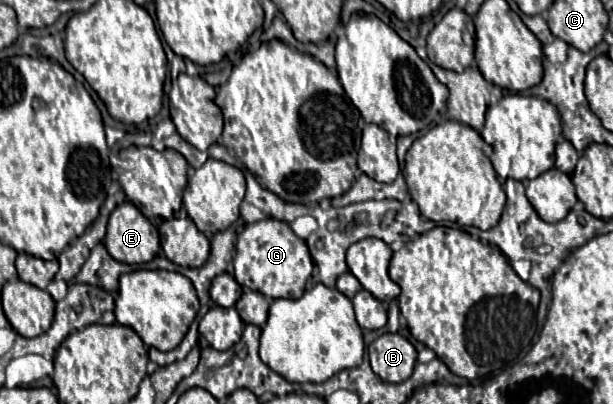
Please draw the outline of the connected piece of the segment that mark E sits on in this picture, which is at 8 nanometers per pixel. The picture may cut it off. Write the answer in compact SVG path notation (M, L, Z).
M124 201L108 219L104 245L120 263L148 263L160 251L160 235L136 205Z

